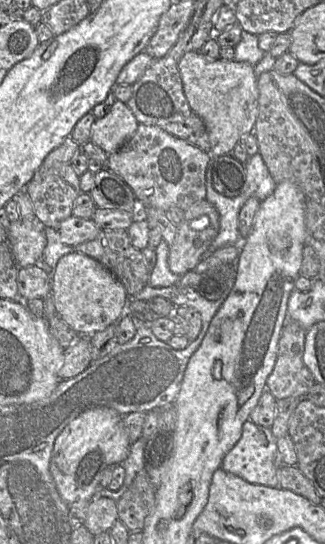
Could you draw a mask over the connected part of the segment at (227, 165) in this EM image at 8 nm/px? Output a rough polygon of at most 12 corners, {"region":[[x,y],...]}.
{"region":[[212,156],[206,181],[226,197],[246,185],[245,164]]}

